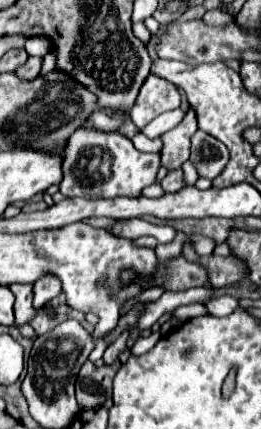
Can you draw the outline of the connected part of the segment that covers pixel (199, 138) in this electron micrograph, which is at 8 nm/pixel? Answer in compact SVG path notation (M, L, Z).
M197 130L191 138L191 160L195 162L201 178L217 178L229 156L227 156L227 146L223 146L217 138Z

